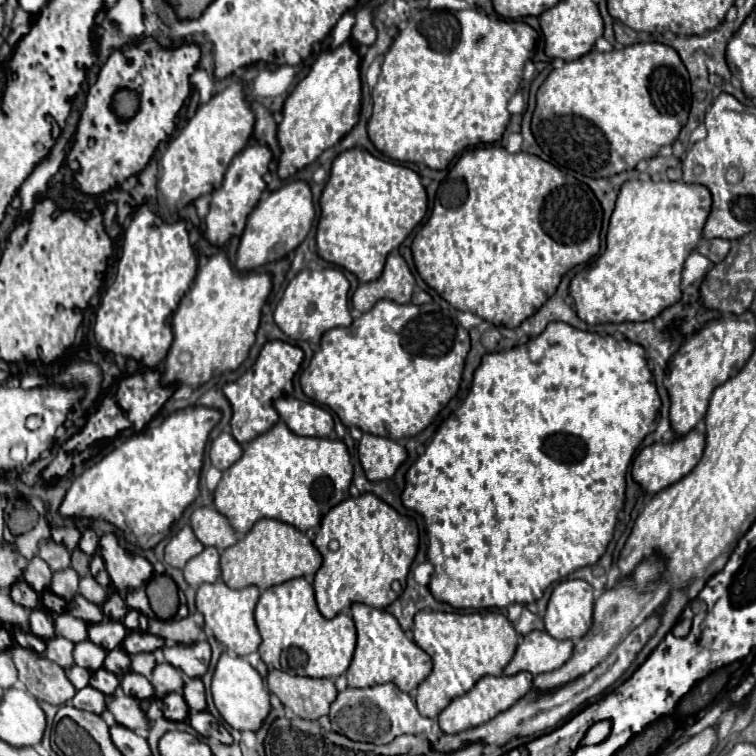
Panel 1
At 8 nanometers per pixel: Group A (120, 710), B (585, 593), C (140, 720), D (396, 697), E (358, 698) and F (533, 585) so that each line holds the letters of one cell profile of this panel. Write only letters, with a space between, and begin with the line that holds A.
A C
B
D E
F

